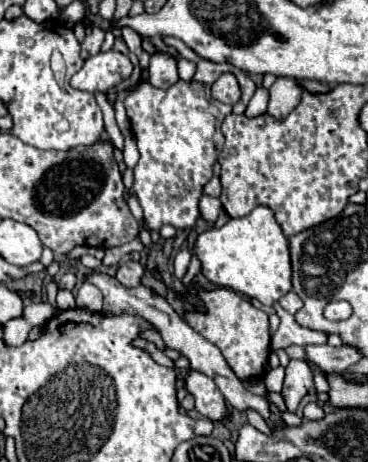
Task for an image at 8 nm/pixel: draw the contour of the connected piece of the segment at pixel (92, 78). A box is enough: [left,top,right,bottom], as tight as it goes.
[71,50,133,94]

